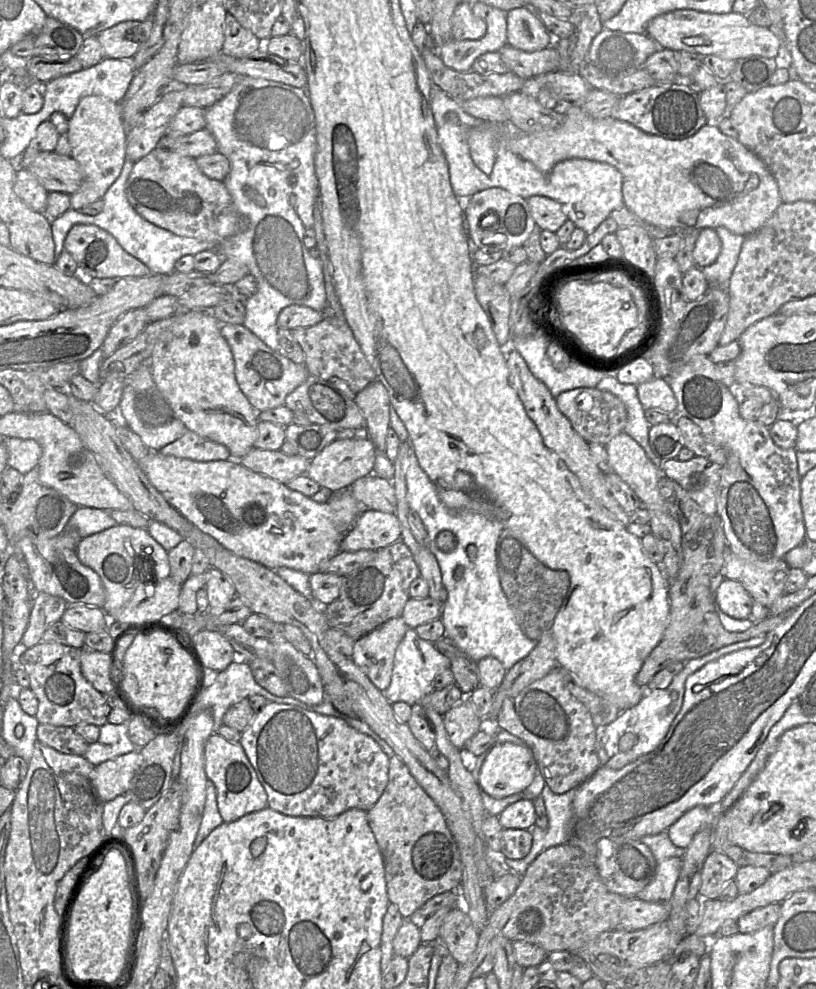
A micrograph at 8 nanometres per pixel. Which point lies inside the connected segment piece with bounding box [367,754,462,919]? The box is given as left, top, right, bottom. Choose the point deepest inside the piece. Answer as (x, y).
(421, 858)

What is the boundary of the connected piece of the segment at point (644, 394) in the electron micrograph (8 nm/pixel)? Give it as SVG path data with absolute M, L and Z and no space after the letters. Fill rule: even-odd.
M655 378L637 386L637 393L644 409L662 410L675 414L677 400L667 379Z

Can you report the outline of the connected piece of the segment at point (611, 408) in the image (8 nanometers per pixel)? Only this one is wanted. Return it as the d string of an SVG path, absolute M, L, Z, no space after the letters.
M576 388L562 392L556 398L559 410L571 422L573 429L588 443L606 445L611 439L624 432L628 413L625 404L616 395L597 388Z

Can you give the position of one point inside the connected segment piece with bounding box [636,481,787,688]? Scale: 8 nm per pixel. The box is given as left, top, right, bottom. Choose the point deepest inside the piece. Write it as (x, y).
(694, 630)

